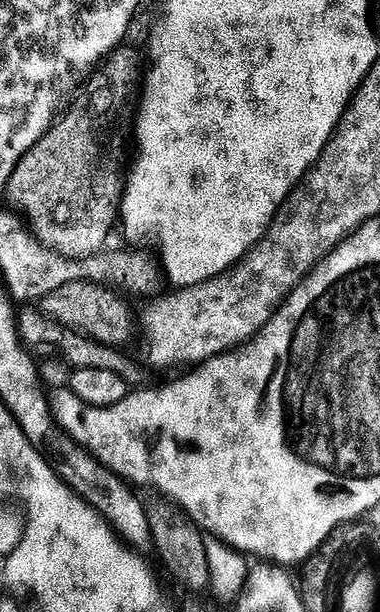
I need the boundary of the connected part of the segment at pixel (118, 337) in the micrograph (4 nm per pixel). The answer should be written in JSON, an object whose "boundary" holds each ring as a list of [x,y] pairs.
{"boundary":[[[75,281],[63,284],[53,294],[40,300],[39,309],[47,317],[56,318],[59,324],[80,334],[86,334],[96,342],[114,348],[125,348],[133,338],[135,314],[133,318],[132,308],[115,291],[108,288],[110,288],[108,285],[100,282]]]}

